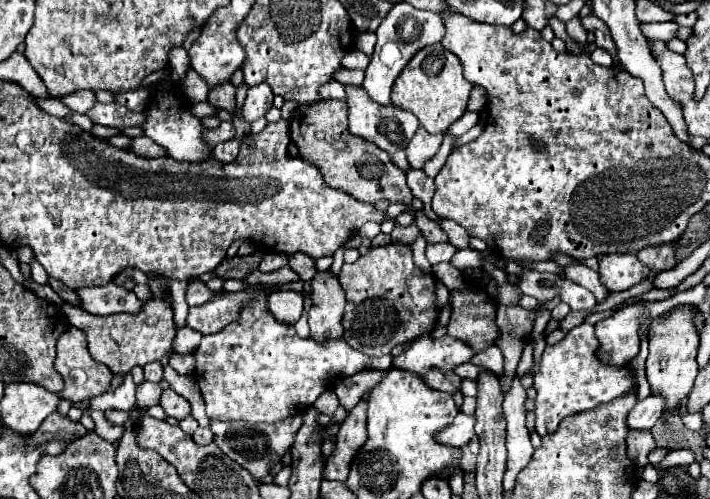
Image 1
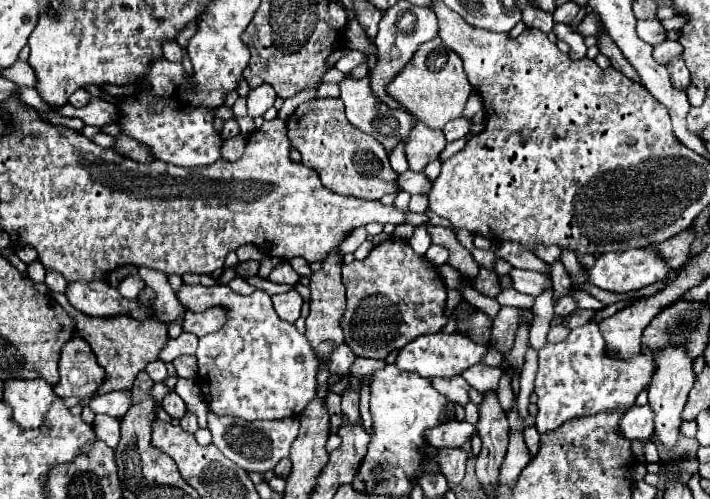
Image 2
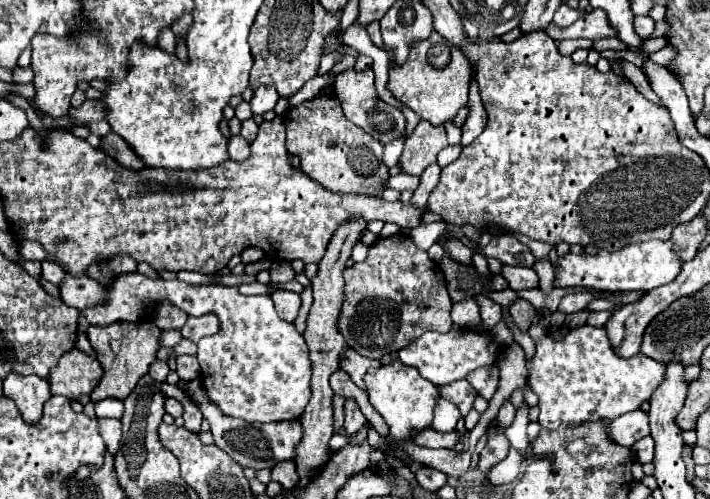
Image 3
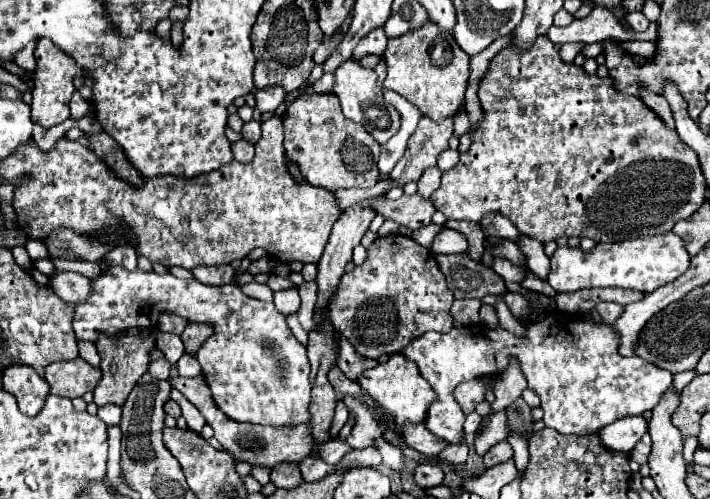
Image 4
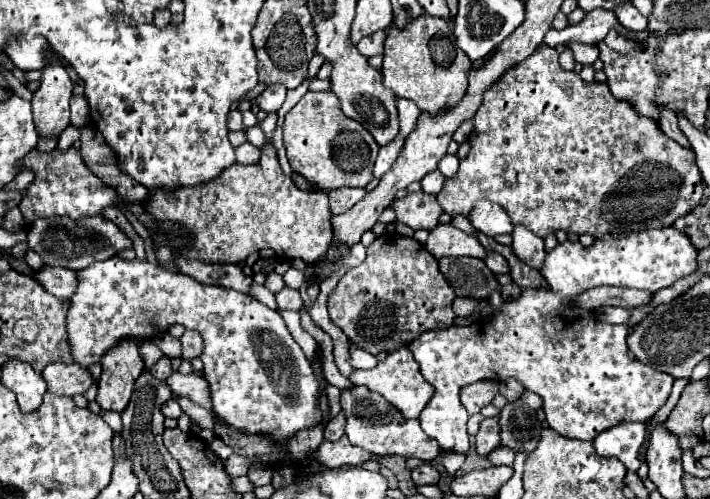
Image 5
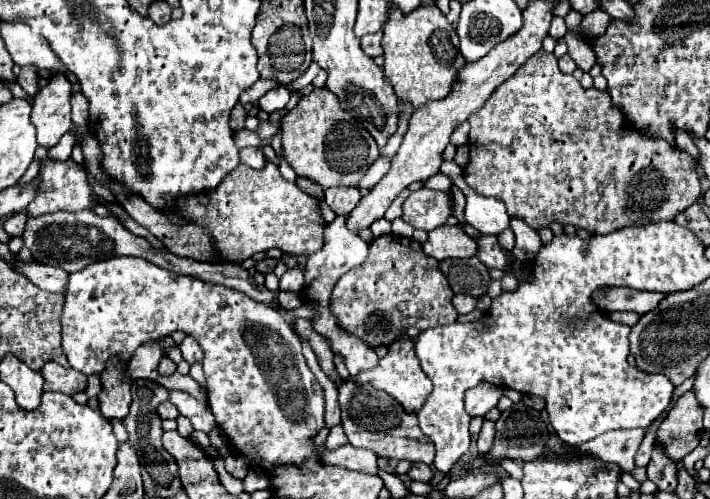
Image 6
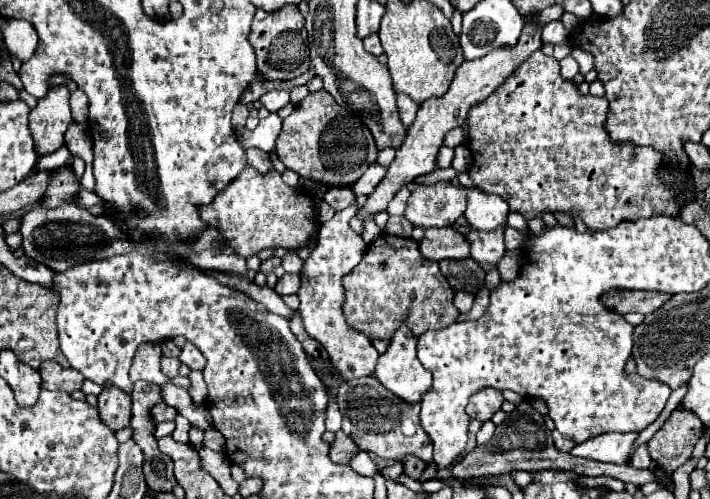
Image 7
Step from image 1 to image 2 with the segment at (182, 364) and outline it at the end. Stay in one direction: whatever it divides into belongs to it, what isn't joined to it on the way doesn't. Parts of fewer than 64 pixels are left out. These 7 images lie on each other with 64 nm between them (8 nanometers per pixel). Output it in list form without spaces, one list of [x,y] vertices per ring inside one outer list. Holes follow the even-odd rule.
[[[180,356],[172,364],[180,378],[196,378],[196,368],[198,368],[196,356]]]

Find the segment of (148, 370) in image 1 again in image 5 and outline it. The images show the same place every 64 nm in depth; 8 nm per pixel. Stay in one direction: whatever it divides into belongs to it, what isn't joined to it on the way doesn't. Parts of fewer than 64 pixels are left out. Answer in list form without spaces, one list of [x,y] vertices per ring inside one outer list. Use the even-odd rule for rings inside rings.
[[[168,356],[160,358],[160,360],[150,368],[150,374],[152,374],[152,376],[156,376],[156,378],[160,378],[160,380],[166,380],[166,378],[172,374],[170,358],[168,358]]]

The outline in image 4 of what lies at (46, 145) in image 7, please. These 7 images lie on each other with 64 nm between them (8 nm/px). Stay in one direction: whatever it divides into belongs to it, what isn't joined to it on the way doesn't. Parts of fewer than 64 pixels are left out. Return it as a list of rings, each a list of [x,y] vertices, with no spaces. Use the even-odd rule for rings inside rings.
[[[46,38],[38,40],[36,48],[36,62],[38,68],[34,72],[34,90],[32,90],[32,122],[40,124],[42,128],[52,128],[56,124],[62,124],[66,118],[70,118],[70,96],[74,92],[74,76],[84,76],[84,72],[76,66],[76,62],[60,52],[60,48]]]

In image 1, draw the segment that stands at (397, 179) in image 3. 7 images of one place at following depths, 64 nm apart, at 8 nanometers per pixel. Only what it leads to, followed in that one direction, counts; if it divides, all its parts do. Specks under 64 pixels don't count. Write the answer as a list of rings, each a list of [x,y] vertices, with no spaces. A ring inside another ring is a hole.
[[[408,170],[406,172],[408,188],[412,190],[412,196],[420,198],[424,202],[423,212],[431,220],[438,222],[439,217],[431,207],[432,197],[434,196],[434,180],[428,177],[423,170]]]

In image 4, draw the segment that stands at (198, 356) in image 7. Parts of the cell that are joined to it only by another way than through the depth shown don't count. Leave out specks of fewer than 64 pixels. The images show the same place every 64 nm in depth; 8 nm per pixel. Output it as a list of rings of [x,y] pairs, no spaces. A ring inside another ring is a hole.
[[[188,324],[186,330],[184,330],[182,336],[180,336],[182,342],[184,342],[186,354],[194,356],[210,334],[212,334],[212,328],[210,328],[208,324]]]

